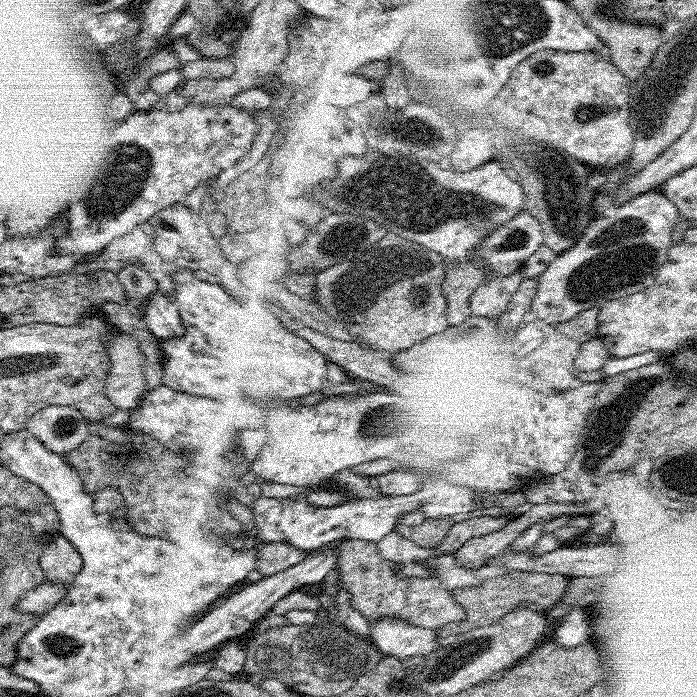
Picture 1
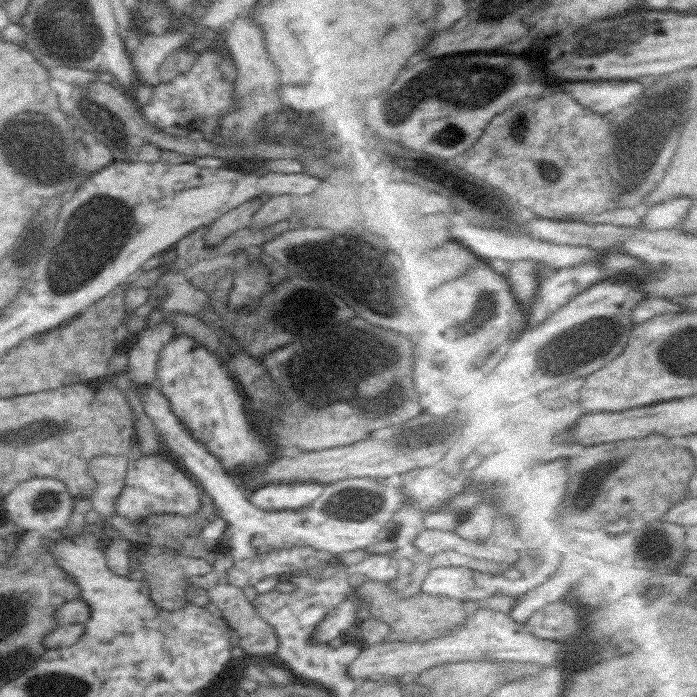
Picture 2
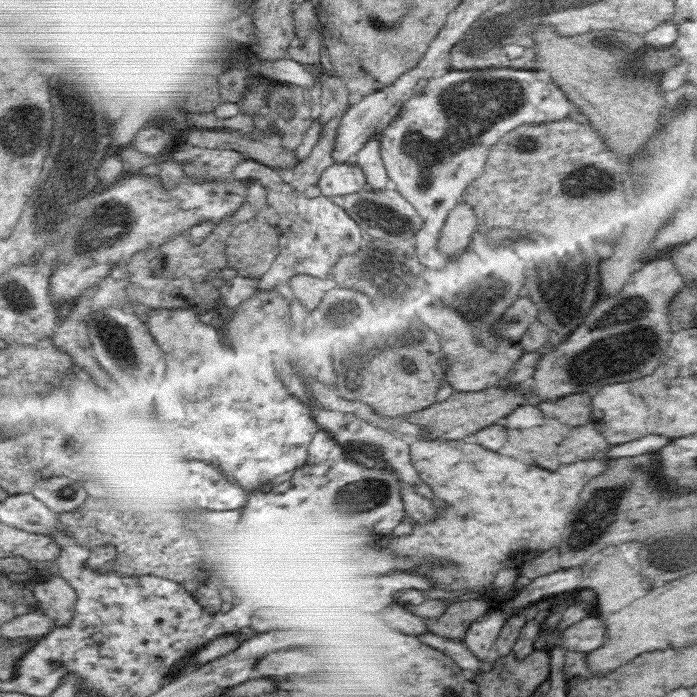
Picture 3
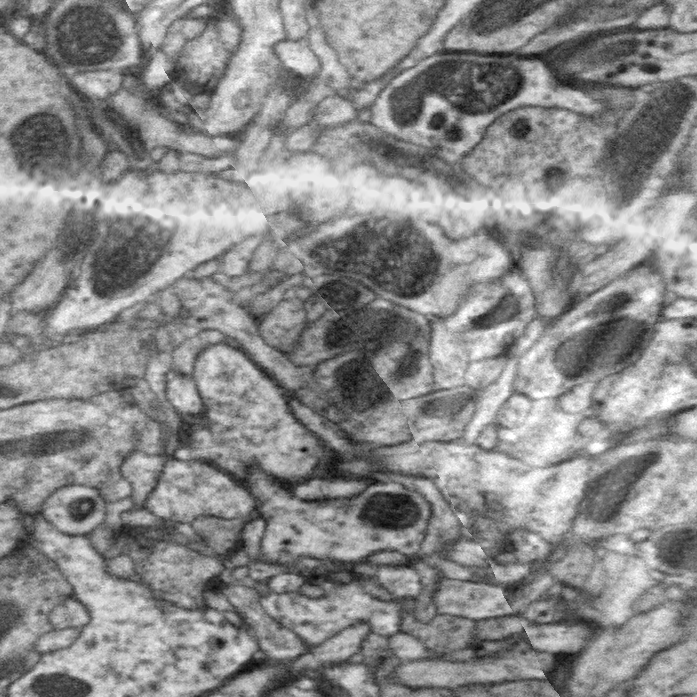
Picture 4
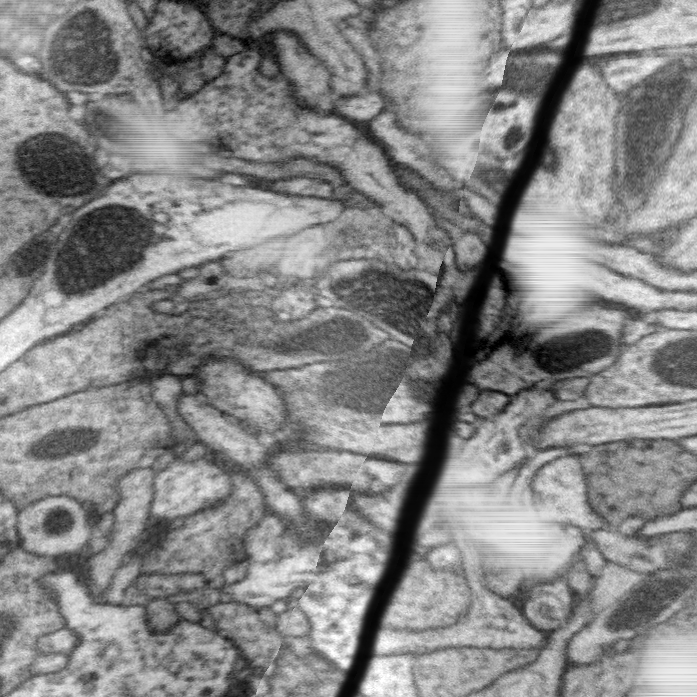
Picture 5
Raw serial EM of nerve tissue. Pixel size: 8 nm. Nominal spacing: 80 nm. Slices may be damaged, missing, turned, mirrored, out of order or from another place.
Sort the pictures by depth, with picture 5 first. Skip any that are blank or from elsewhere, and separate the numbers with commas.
5, 2, 4, 1, 3

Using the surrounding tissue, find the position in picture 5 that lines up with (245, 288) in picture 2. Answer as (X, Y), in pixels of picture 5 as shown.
(284, 314)

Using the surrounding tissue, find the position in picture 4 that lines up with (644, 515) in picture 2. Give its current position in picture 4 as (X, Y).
(667, 519)

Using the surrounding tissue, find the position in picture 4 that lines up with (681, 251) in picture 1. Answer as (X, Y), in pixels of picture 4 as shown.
(673, 326)

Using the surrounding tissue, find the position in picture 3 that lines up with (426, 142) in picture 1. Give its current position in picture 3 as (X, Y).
(402, 232)

